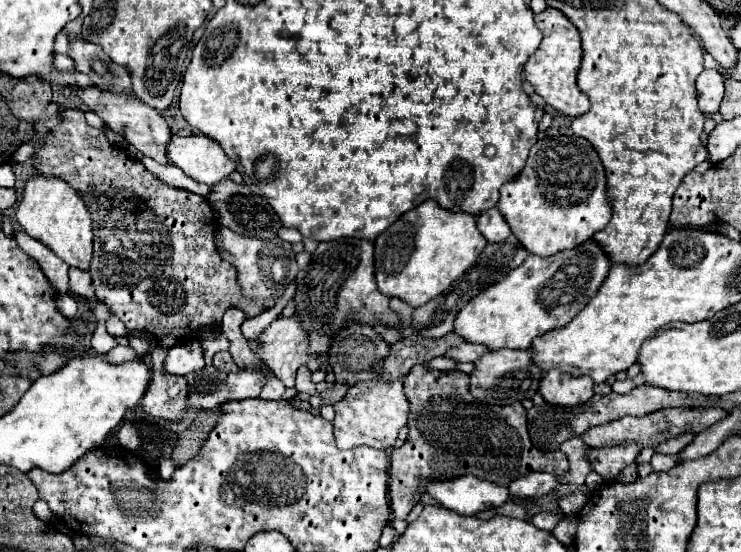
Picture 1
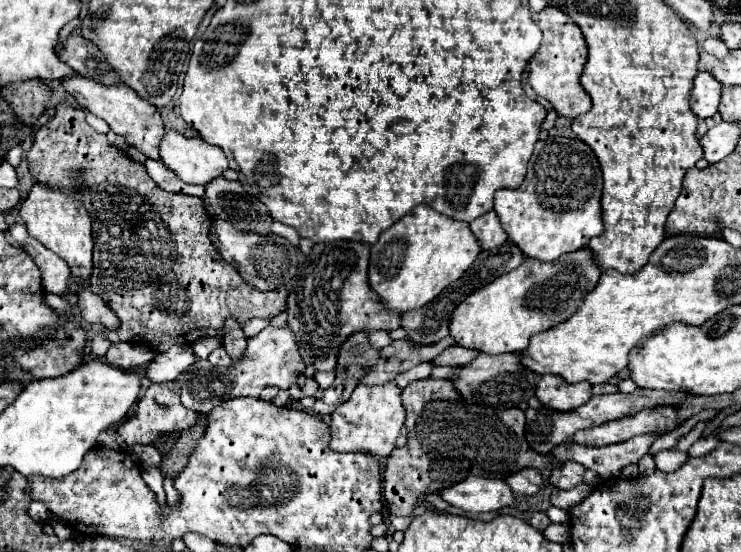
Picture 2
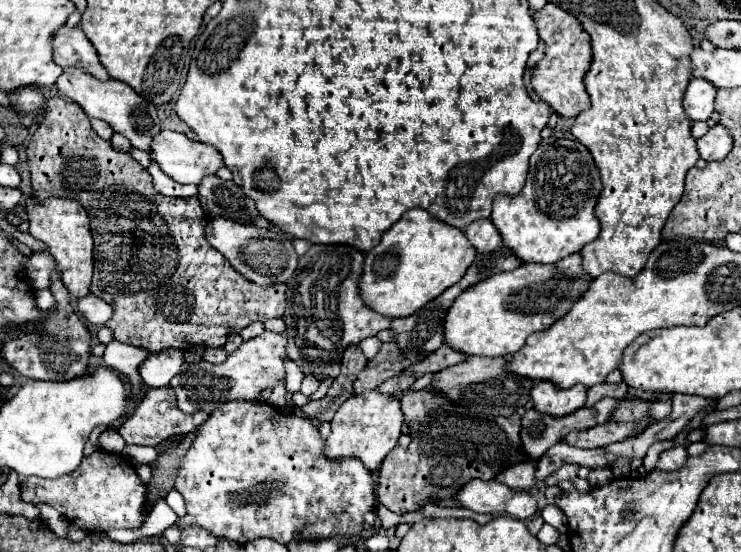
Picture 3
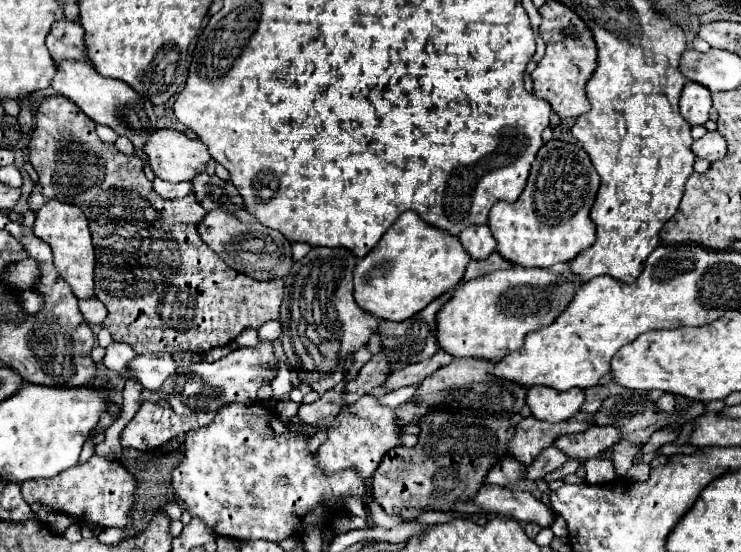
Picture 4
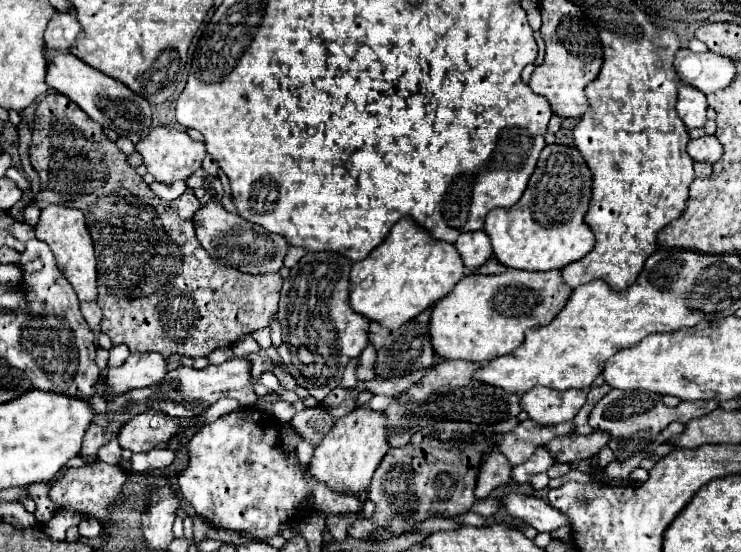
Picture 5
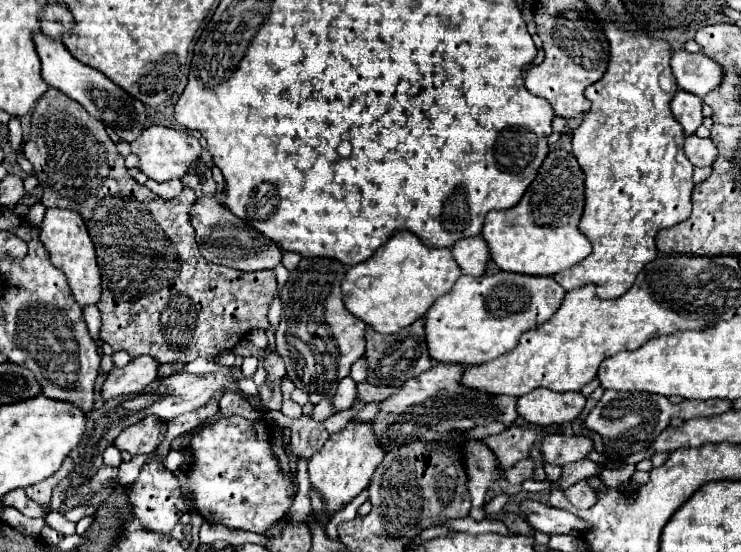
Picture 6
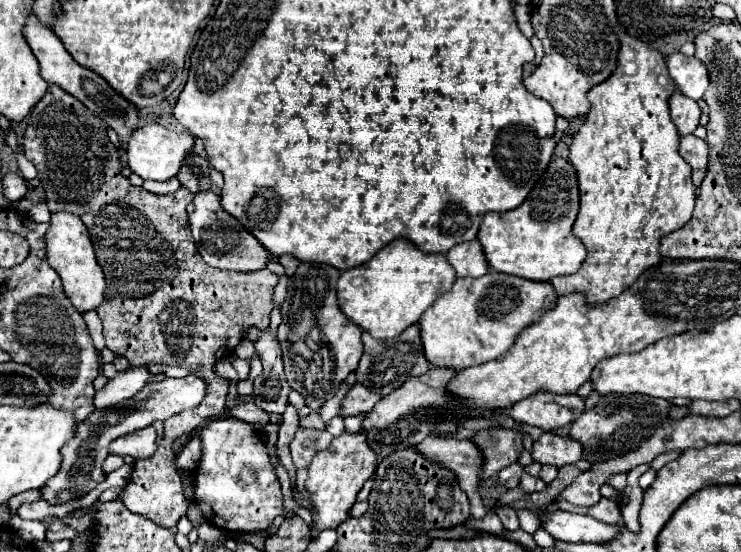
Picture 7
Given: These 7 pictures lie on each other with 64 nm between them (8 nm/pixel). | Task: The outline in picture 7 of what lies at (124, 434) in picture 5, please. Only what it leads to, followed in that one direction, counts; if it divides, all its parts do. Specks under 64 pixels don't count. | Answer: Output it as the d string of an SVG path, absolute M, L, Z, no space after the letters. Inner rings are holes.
M146 426L142 430L130 432L126 436L116 438L110 444L112 454L132 456L132 458L150 458L158 448L158 432L154 426Z

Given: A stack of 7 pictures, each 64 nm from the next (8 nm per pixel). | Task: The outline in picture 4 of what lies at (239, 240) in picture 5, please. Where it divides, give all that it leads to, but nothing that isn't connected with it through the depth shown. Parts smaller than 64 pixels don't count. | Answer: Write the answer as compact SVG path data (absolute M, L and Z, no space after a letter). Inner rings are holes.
M208 212L200 222L200 236L202 240L224 258L224 262L256 280L274 280L286 278L294 266L292 260L292 246L280 232L266 228L262 224L244 224L228 212Z

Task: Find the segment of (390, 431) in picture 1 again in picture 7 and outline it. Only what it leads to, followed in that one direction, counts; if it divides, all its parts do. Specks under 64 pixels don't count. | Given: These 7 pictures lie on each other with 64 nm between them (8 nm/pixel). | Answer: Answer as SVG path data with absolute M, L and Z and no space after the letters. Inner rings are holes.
M364 430L358 432L344 432L338 438L332 438L330 446L314 456L308 466L306 490L312 494L312 508L314 508L314 530L310 536L318 536L324 528L336 528L340 522L348 518L348 510L356 502L356 494L362 490L364 482L372 478L378 466L378 456L372 452L368 444L368 436Z

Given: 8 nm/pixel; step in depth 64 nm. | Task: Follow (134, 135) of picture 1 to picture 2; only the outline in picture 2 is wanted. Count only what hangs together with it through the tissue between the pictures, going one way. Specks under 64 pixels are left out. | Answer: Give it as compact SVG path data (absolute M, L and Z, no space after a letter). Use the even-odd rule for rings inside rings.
M80 74L66 76L64 78L64 88L76 98L76 102L82 108L86 108L94 116L106 120L110 130L124 136L130 146L134 146L136 150L140 150L144 156L148 156L152 160L160 160L158 148L160 148L160 142L162 142L162 138L166 134L166 128L164 128L162 116L156 110L156 106L140 100L136 96L136 92L132 92L132 88L128 88L126 84L104 86L104 84L96 84L94 80L88 80L88 78L80 76Z

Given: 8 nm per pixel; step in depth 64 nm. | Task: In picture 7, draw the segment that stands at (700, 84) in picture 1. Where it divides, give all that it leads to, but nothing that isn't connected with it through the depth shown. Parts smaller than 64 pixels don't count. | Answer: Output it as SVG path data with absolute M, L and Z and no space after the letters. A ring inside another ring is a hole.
M674 92L670 96L670 114L672 114L672 120L682 136L692 134L698 126L698 120L700 120L698 102L680 94L680 92Z

